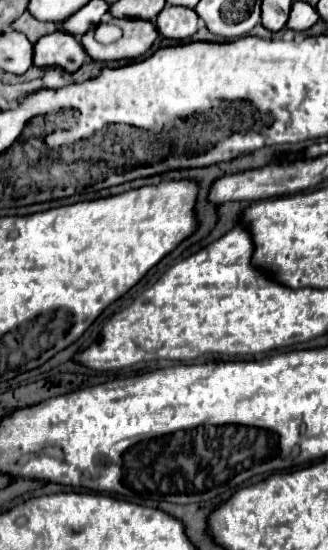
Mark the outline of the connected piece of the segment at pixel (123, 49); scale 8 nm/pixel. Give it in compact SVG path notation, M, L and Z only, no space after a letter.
M118 20L118 26L122 28L122 38L112 44L100 44L94 40L94 30L86 32L80 38L80 44L84 46L86 54L92 60L98 62L112 62L112 60L136 60L144 56L152 42L156 40L158 32L152 22L146 20Z

